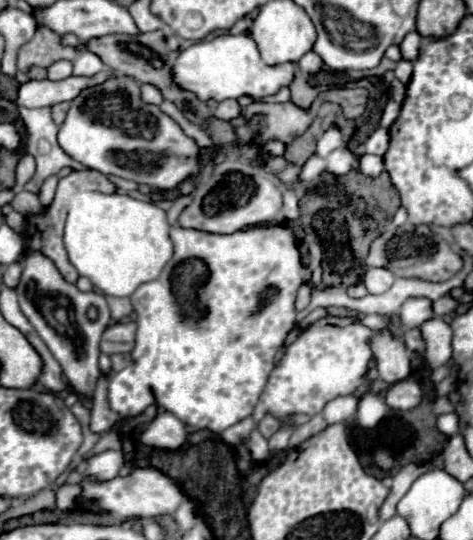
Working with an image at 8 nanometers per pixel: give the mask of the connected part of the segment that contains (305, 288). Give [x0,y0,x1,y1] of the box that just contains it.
[295,284,313,312]

